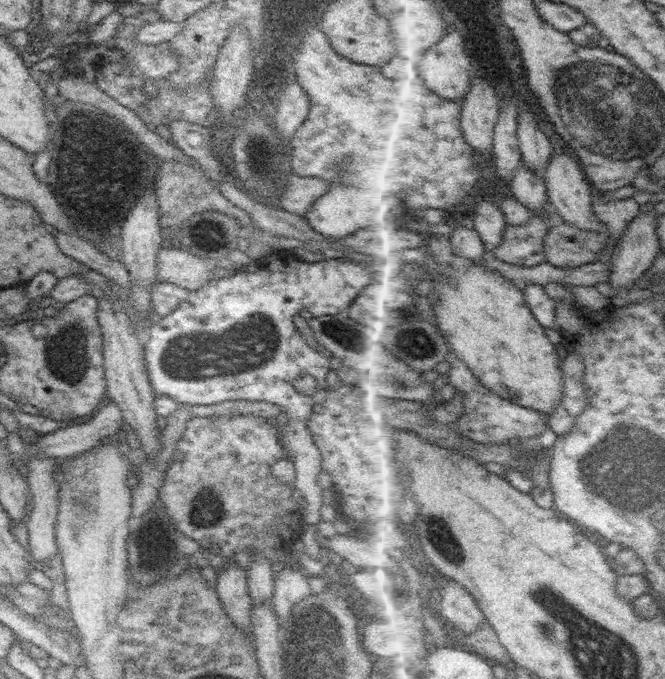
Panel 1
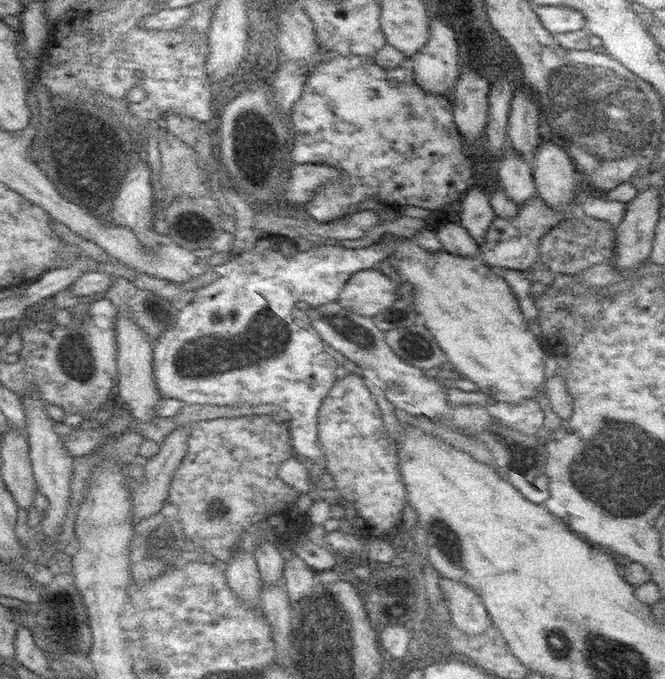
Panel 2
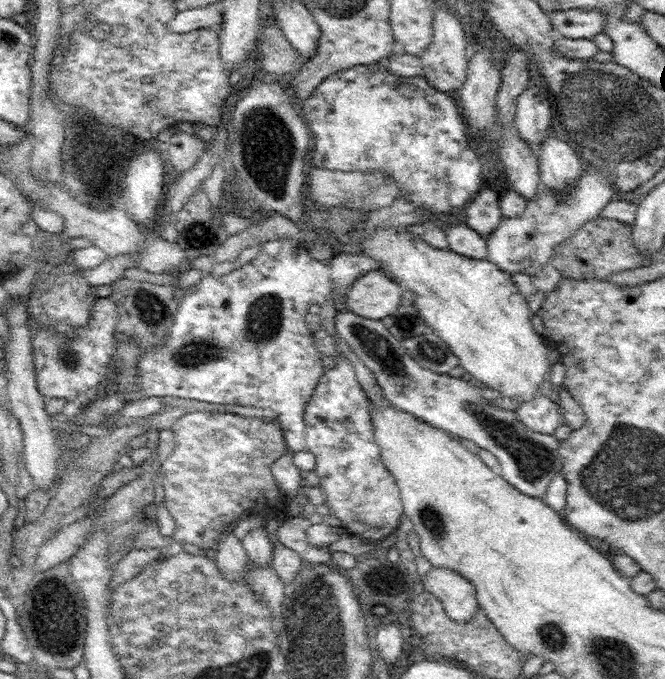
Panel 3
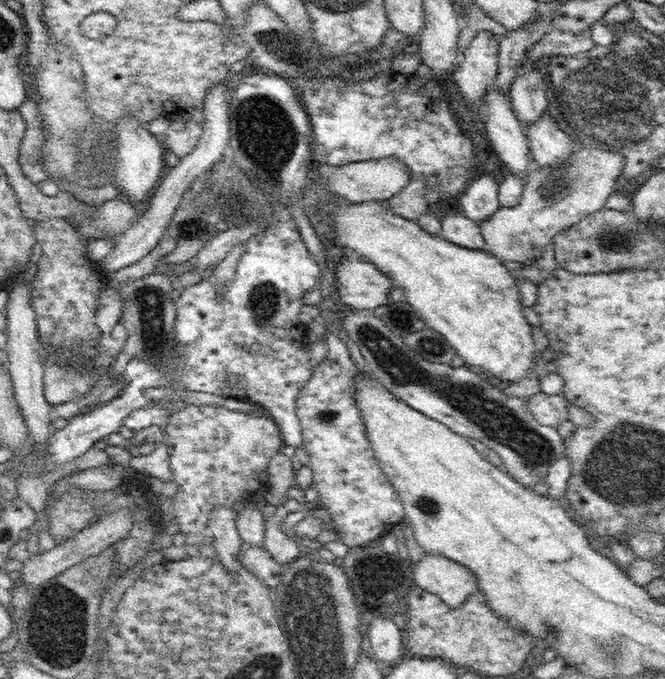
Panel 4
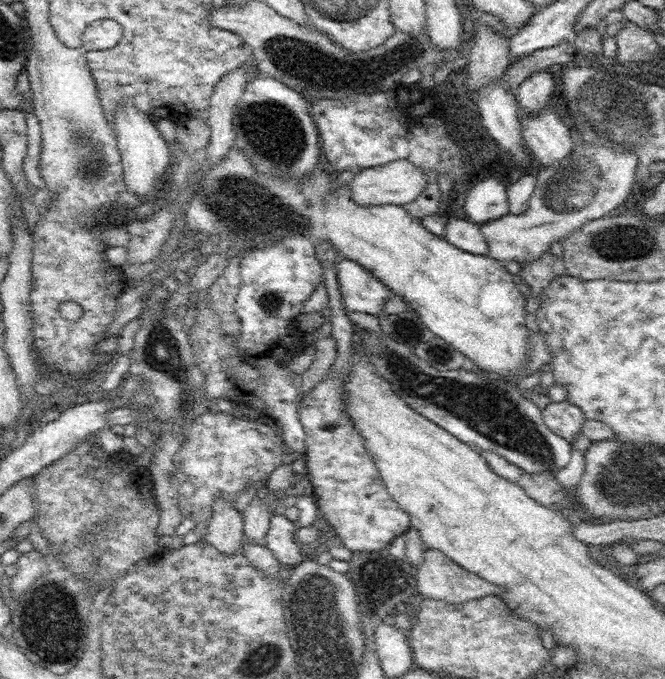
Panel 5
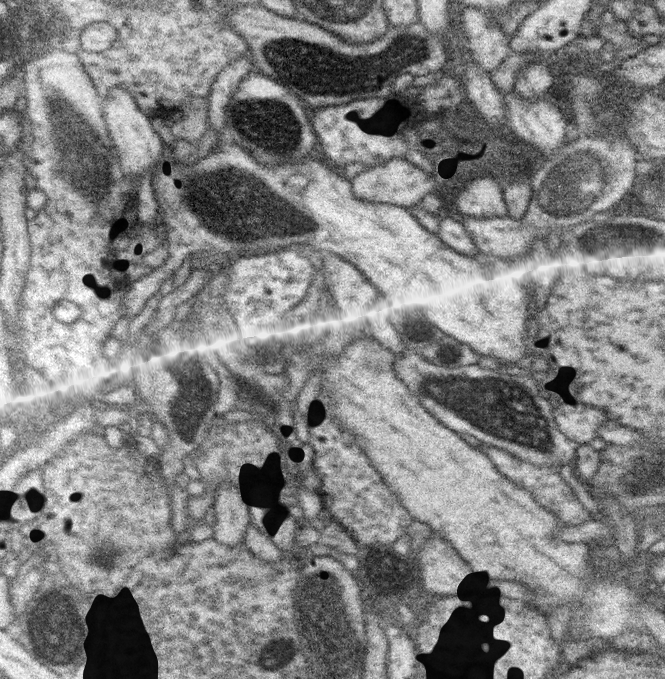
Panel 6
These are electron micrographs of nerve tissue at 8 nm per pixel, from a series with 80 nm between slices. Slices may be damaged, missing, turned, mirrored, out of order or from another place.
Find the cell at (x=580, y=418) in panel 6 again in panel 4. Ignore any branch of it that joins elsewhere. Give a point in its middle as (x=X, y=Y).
(x=551, y=411)

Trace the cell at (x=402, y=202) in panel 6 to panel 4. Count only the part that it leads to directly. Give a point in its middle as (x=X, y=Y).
(x=375, y=180)

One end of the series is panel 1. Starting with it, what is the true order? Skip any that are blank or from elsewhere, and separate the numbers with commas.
1, 2, 3, 4, 5, 6

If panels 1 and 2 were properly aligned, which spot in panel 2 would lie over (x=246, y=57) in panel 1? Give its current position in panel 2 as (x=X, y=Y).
(x=237, y=45)

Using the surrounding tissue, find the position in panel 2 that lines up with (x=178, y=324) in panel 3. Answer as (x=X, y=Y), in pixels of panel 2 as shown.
(x=187, y=329)

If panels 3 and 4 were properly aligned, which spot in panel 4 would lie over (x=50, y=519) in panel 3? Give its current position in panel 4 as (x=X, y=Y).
(x=55, y=526)

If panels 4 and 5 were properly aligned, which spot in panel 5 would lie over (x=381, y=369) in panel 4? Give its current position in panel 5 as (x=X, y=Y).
(x=386, y=376)

